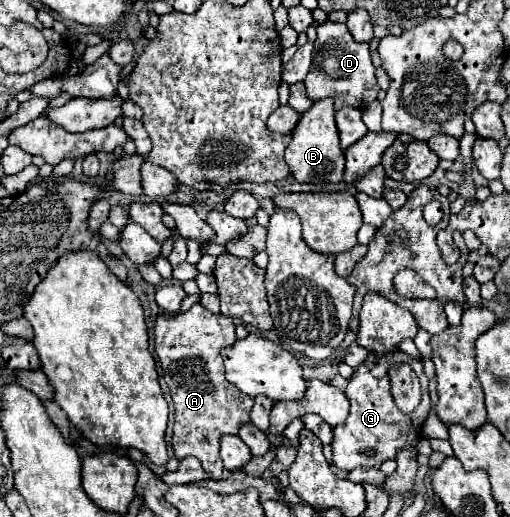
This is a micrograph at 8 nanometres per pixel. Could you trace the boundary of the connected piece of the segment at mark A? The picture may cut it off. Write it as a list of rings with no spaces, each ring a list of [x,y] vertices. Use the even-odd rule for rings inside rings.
[[[200,302],[194,304],[188,312],[180,312],[176,316],[158,314],[156,318],[154,350],[162,364],[164,380],[170,388],[172,402],[174,402],[174,436],[172,436],[174,454],[178,460],[186,456],[196,456],[212,480],[220,480],[224,472],[222,458],[220,458],[220,438],[224,434],[238,434],[240,426],[250,422],[250,410],[254,406],[252,398],[248,398],[246,394],[240,394],[224,378],[224,364],[220,358],[220,350],[226,346],[232,346],[234,342],[236,342],[236,334],[234,334],[232,318],[226,318],[222,314],[212,314]]]

